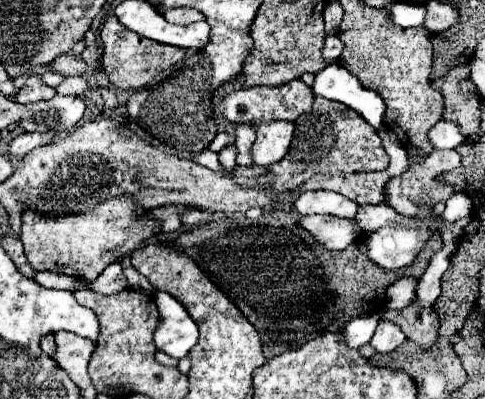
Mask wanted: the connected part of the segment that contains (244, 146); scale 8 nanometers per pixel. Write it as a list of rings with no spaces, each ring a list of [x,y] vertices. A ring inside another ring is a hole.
[[[236,125],[236,149],[238,149],[238,155],[236,155],[236,163],[242,165],[242,167],[252,167],[254,161],[250,157],[250,147],[256,139],[256,133],[250,125]]]

